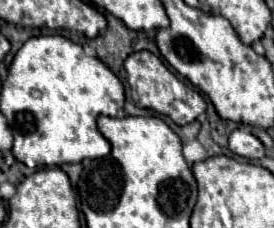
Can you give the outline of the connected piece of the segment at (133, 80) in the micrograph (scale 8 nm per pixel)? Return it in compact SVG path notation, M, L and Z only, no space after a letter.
M142 50L142 52L134 52L130 54L126 60L124 60L124 68L127 72L127 82L131 88L132 98L135 104L142 109L154 110L154 112L160 112L160 114L166 114L170 116L178 126L184 126L184 124L190 124L194 122L202 112L206 112L206 102L204 98L188 88L184 82L180 82L166 66L164 62L154 56L152 52L148 50Z

